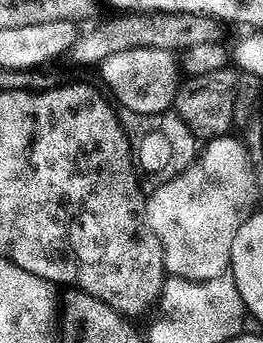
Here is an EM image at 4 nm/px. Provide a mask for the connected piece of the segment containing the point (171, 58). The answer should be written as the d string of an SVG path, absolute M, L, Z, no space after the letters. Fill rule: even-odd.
M137 47L108 57L104 60L105 67L106 83L111 91L109 94L123 108L140 114L154 115L169 112L175 106L180 86L180 78L178 79L180 59L175 52L151 47Z

